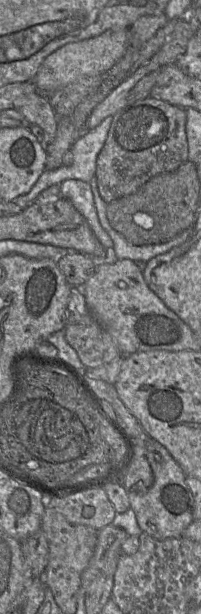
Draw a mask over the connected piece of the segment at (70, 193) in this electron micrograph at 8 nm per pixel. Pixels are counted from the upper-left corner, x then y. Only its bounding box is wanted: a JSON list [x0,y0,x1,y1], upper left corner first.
[60,179,113,248]

